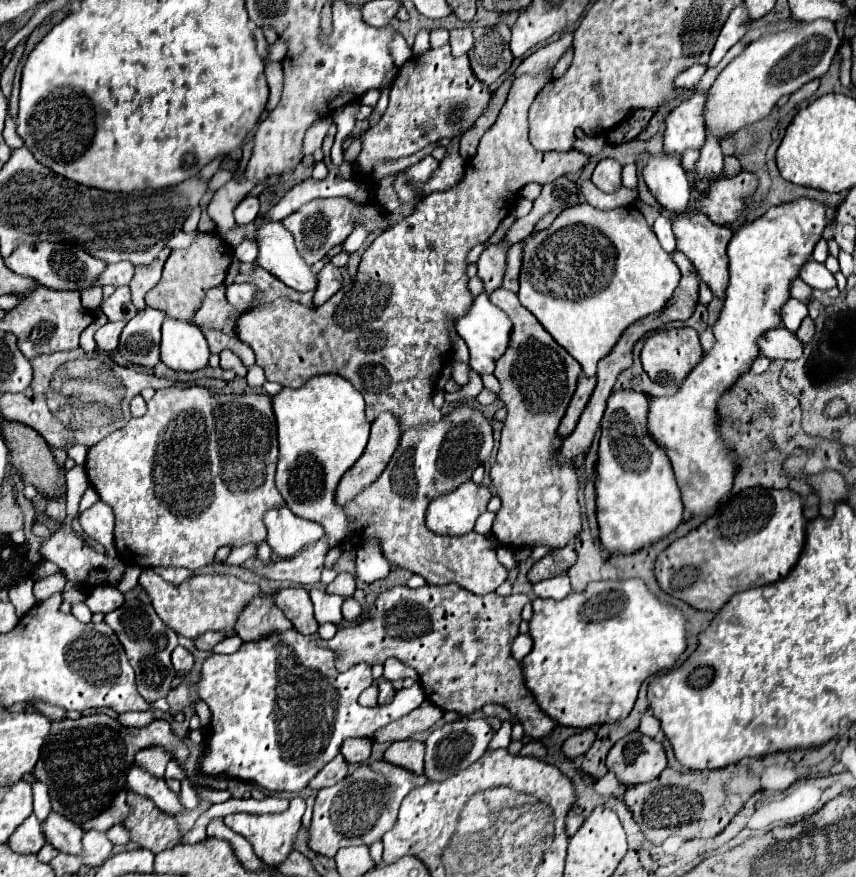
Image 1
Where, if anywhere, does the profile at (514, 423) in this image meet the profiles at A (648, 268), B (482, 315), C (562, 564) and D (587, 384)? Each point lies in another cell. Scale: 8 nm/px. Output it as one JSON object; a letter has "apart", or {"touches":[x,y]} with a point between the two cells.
{"A":{"touches":[549,333]},"B":{"touches":[509,333]},"C":{"touches":[559,548]},"D":{"touches":[568,404]}}

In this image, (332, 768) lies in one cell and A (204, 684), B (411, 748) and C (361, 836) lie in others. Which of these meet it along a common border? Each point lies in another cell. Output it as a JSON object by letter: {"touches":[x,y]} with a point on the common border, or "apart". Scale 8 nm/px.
{"A":{"touches":[322,768]},"B":"apart","C":{"touches":[332,784]}}

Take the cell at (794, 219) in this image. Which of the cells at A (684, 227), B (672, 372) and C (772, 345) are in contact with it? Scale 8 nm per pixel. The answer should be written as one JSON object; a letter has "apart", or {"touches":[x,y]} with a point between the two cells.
{"A":{"touches":[728,265]},"B":{"touches":[691,370]},"C":{"touches":[763,334]}}

